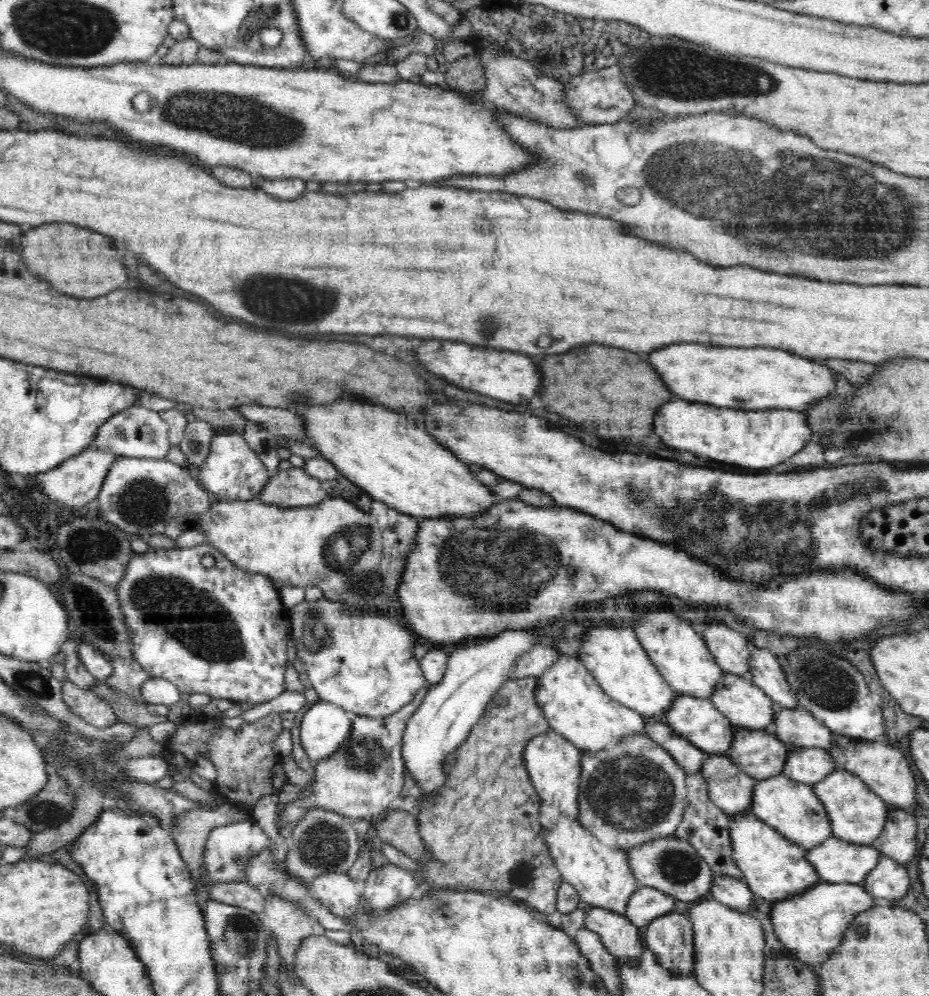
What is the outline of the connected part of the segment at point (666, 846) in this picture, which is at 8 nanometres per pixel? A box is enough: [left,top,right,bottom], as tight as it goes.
[626,835,714,902]

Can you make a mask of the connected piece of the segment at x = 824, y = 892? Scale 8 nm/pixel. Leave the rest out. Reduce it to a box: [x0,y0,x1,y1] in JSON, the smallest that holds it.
[770,882,876,970]

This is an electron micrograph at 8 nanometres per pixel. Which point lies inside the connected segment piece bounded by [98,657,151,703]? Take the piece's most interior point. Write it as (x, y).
(128, 676)

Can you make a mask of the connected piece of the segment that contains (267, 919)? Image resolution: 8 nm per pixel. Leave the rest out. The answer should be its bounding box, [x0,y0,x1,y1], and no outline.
[259,893,324,975]

